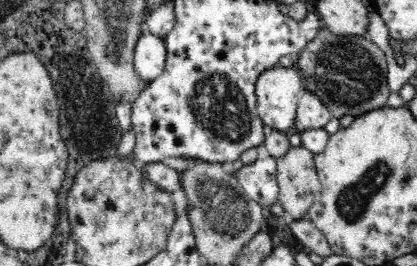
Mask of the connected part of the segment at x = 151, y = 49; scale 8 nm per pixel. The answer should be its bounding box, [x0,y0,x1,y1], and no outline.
[133,33,166,83]

